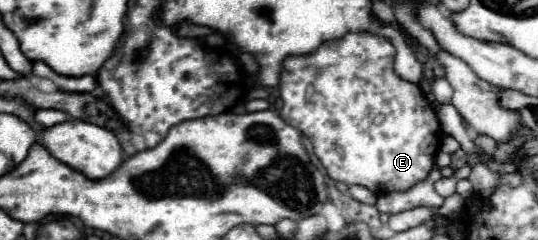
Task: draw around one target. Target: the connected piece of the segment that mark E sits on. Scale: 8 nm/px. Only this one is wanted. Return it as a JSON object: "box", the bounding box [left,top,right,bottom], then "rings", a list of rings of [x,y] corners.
{"box":[279,33,441,195],"rings":[[[347,33],[337,41],[323,43],[313,55],[289,59],[285,63],[287,73],[279,85],[283,99],[281,117],[311,139],[315,155],[327,169],[327,175],[347,185],[363,185],[377,195],[409,191],[425,181],[433,169],[441,141],[441,127],[433,105],[419,85],[407,83],[395,75],[393,55],[395,49],[385,37]]]}

